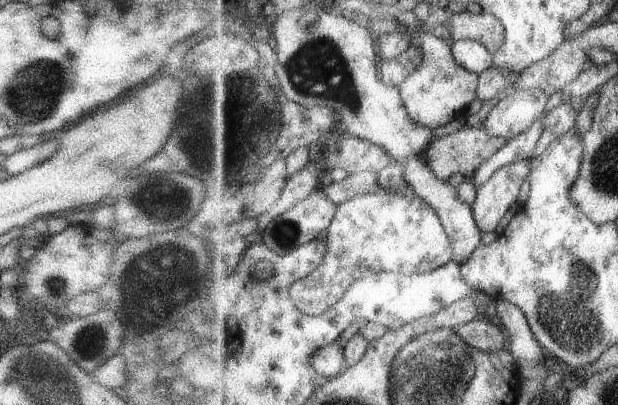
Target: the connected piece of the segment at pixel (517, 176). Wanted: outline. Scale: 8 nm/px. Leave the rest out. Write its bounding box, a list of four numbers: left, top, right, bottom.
[472,155,534,232]

